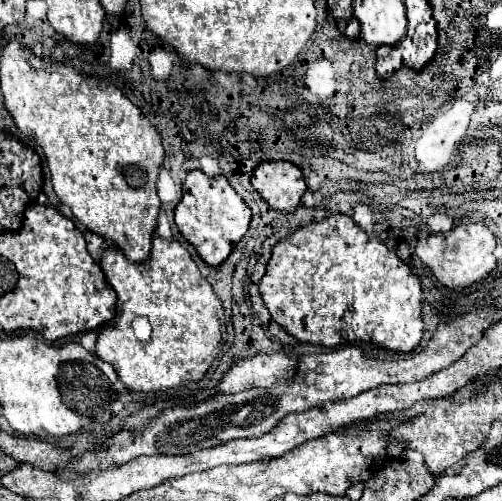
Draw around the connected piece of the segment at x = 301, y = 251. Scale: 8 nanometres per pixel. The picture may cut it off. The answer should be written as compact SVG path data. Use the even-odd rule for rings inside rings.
M335 213L299 227L273 247L267 271L259 285L271 317L299 341L337 347L369 341L395 353L413 351L423 337L421 281L409 265L383 241L367 235L351 217Z

